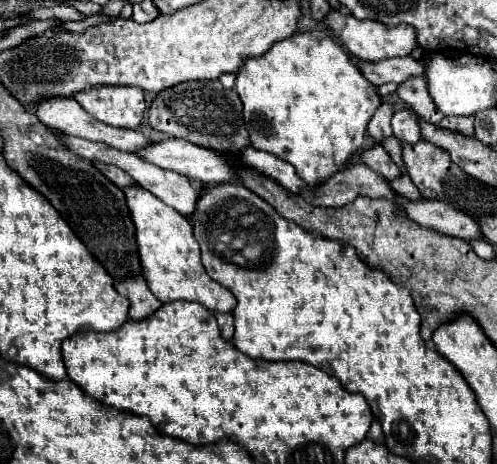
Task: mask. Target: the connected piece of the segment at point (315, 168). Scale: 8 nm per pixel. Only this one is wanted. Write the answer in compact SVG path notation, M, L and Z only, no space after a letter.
M321 30L297 32L273 44L263 56L247 58L237 72L235 90L243 102L245 126L253 148L271 152L289 162L309 186L321 184L349 162L349 158L363 146L367 124L373 112L381 106L381 98L351 62L347 52Z

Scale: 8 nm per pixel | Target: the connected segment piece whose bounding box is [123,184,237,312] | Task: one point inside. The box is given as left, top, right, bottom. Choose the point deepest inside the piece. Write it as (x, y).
(169, 254)

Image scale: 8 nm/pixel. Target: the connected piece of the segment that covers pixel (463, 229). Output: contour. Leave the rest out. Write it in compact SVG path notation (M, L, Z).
M397 196L397 202L409 212L409 218L425 228L433 228L445 236L455 236L463 240L481 240L481 228L479 222L471 216L453 210L449 204L439 200L419 200L409 202L403 196Z

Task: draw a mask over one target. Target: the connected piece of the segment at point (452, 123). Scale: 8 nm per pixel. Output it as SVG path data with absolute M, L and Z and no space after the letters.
M445 116L439 124L439 128L449 128L453 132L459 132L463 136L473 136L473 118L455 118L455 116Z

